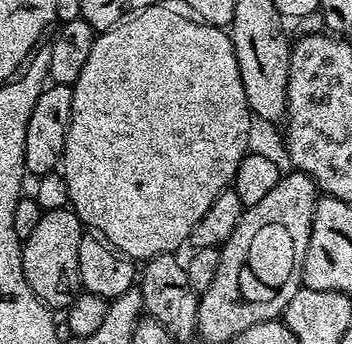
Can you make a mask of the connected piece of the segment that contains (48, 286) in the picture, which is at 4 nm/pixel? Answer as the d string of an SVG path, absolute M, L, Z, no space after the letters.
M57 208L44 211L37 226L33 227L33 232L27 240L22 241L23 273L27 284L35 297L42 300L48 309L66 309L80 287L77 266L80 235L81 221L74 211Z

